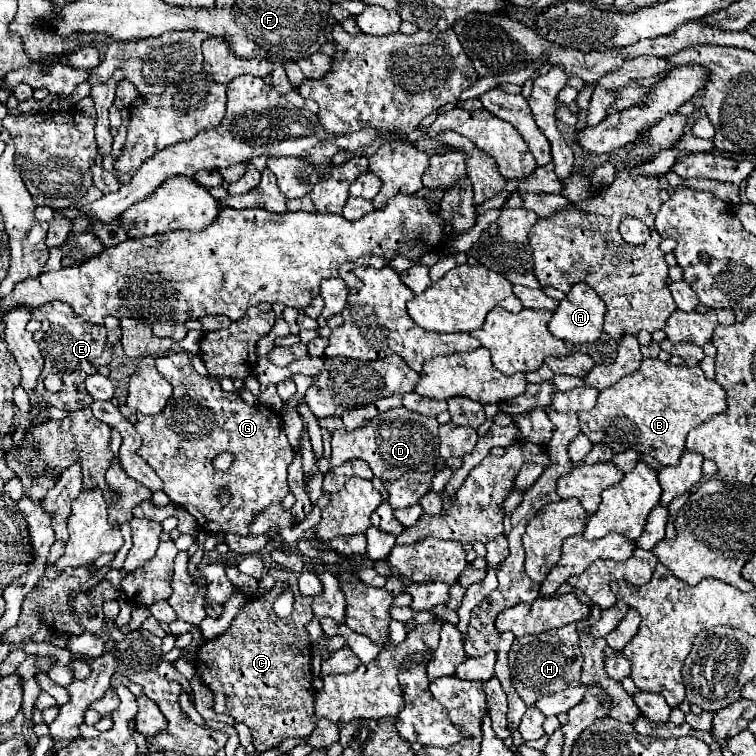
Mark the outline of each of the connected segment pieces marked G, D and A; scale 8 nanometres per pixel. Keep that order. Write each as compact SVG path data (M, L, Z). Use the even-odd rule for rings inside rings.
M186 352L158 358L156 366L160 374L174 386L174 392L164 412L156 416L142 416L142 414L138 416L136 430L142 436L142 448L138 450L138 454L148 462L148 466L164 482L162 490L168 494L170 502L184 508L188 514L192 514L202 532L208 532L208 534L234 532L240 536L248 536L250 524L254 522L254 518L262 510L266 510L270 504L282 502L282 498L290 492L286 482L286 470L294 460L294 452L288 446L288 438L284 434L280 416L268 406L258 406L258 408L248 406L238 392L224 392L220 388L218 378L200 376L192 368ZM222 452L230 452L234 456L234 462L226 472L220 472L212 466L212 460ZM224 488L230 492L228 504L222 504L218 498Z
M404 406L392 408L388 412L378 414L366 426L358 430L334 430L332 432L332 458L330 468L340 466L346 460L360 458L366 460L380 480L396 480L406 472L430 472L438 462L438 422L436 418L422 416L418 412L406 410Z
M580 282L560 302L548 328L556 338L572 344L596 342L602 334L604 314L604 300L588 284Z

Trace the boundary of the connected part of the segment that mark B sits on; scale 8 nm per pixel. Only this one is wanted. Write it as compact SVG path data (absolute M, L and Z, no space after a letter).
M644 358L638 370L602 390L590 412L578 412L578 420L592 444L602 442L616 452L636 450L650 454L662 466L674 466L686 450L686 434L724 410L724 388L708 380L700 366L672 366L658 358Z

